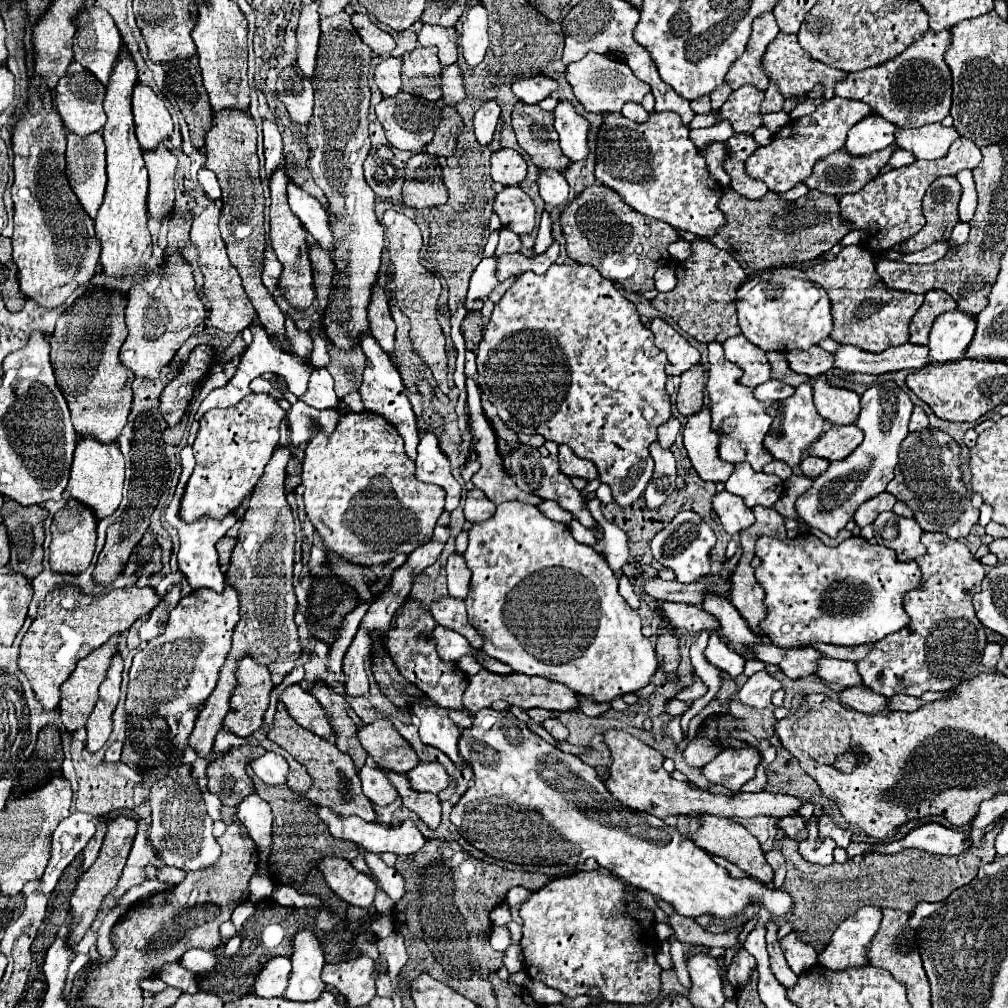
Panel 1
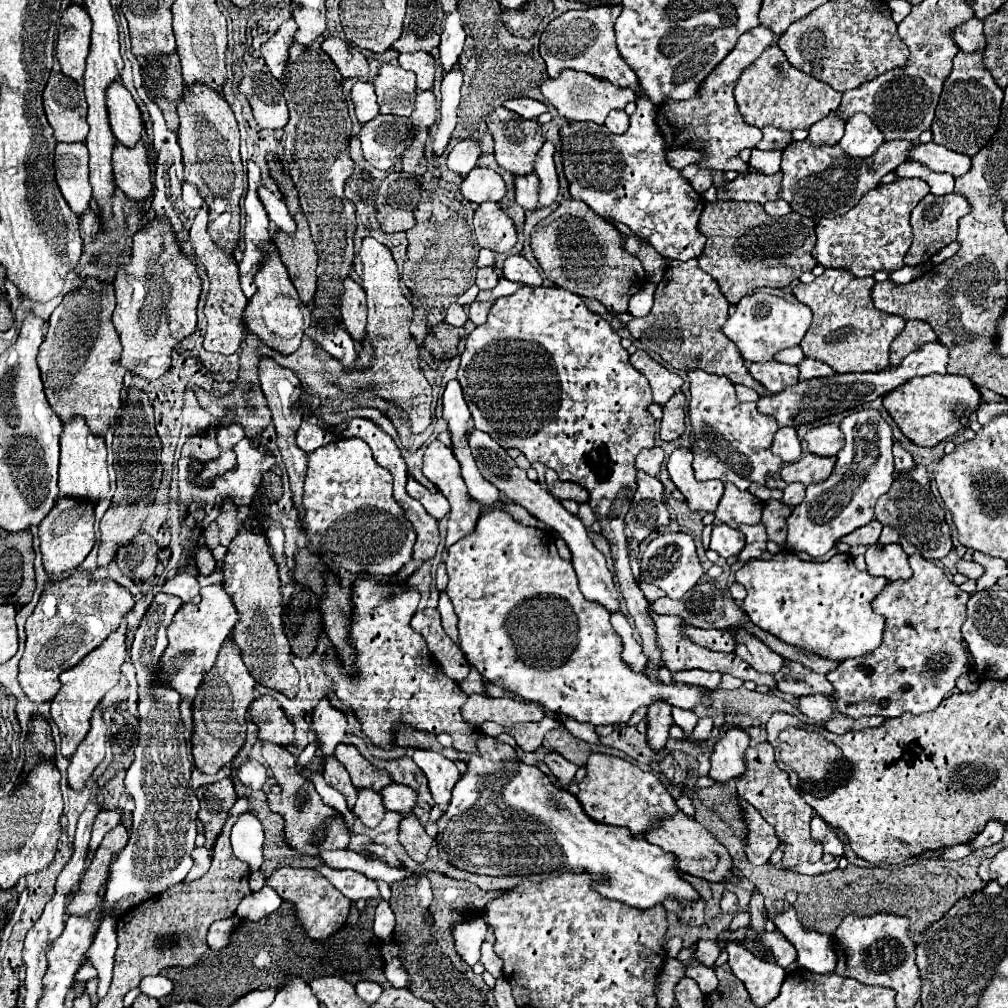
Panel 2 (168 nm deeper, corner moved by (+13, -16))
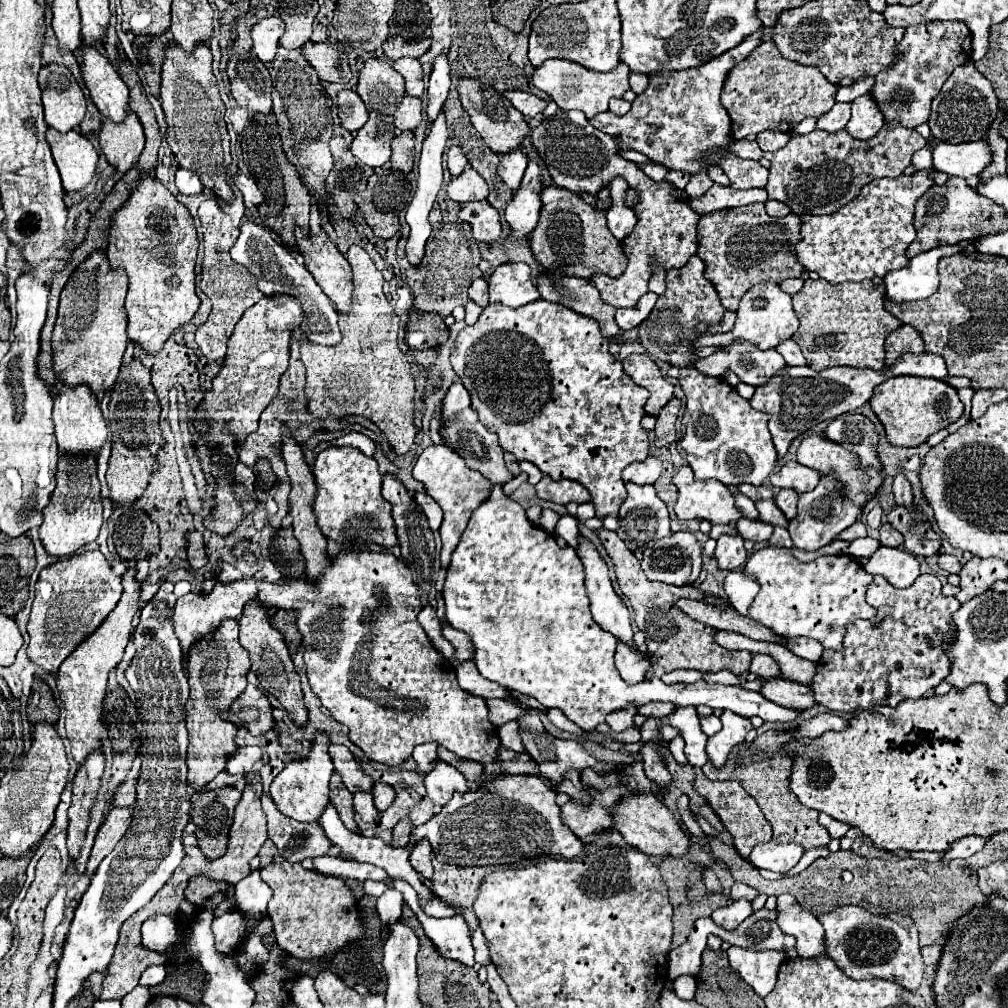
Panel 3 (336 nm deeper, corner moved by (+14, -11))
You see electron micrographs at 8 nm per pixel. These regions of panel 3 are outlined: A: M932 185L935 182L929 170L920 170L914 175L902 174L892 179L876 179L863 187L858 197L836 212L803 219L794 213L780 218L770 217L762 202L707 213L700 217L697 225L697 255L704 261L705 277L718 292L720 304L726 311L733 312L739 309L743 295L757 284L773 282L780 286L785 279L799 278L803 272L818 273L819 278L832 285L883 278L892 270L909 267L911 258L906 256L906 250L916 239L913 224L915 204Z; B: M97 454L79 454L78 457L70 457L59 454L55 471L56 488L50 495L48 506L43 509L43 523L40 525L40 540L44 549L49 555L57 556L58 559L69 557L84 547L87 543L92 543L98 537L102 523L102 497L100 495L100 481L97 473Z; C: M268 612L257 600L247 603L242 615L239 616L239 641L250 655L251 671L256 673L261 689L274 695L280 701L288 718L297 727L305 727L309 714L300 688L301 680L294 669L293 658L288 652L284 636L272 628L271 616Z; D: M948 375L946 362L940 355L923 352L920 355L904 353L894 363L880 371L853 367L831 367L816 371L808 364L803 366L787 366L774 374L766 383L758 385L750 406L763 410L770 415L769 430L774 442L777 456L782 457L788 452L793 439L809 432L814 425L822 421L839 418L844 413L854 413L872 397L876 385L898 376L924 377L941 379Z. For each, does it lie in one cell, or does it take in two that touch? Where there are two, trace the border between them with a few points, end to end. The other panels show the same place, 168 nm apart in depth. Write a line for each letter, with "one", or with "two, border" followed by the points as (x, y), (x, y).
A: two, border (802, 219), (799, 226), (799, 238), (795, 244), (795, 256), (803, 271)
B: one
C: one
D: one

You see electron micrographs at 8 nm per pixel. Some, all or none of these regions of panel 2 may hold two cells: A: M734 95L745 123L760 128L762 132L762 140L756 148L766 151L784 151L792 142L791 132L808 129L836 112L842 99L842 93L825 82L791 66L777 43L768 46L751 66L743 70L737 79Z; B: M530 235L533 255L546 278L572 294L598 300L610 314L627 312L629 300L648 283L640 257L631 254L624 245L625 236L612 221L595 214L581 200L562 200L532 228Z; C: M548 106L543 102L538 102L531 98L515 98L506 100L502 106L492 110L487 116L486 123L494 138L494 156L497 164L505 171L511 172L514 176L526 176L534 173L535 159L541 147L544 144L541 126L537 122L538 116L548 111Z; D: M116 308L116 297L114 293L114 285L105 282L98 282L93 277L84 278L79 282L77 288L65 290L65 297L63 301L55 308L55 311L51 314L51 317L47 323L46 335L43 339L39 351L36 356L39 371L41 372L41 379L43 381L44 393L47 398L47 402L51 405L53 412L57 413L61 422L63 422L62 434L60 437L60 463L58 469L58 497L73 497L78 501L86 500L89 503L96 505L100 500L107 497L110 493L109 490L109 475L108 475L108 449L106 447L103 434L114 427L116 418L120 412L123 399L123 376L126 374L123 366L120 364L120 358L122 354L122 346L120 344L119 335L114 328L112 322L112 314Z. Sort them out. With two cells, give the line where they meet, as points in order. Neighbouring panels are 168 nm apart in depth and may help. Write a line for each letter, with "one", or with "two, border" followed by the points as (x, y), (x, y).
A: two, border (760, 128), (769, 124), (790, 132)
B: one
C: two, border (502, 106), (515, 111), (522, 117), (535, 119)
D: two, border (63, 423), (79, 415), (94, 435), (102, 437)

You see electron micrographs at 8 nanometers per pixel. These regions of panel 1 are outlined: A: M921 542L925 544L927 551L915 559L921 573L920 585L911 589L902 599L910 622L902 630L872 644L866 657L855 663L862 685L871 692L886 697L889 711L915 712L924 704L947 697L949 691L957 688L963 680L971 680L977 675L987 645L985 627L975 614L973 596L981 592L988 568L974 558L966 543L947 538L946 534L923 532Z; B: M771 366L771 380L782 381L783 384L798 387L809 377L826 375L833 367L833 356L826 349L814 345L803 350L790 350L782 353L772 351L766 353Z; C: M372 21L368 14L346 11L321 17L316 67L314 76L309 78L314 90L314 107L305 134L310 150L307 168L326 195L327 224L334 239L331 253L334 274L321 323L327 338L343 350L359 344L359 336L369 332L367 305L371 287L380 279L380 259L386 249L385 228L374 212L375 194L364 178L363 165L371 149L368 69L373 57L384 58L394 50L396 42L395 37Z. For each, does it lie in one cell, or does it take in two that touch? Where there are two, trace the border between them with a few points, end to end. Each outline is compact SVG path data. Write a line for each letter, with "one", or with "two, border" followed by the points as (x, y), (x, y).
A: two, border (947, 694), (943, 691), (928, 690), (919, 696), (898, 693), (887, 698)
B: two, border (785, 353), (786, 363), (798, 373), (805, 374), (808, 377)
C: two, border (351, 13), (351, 26), (374, 56)

